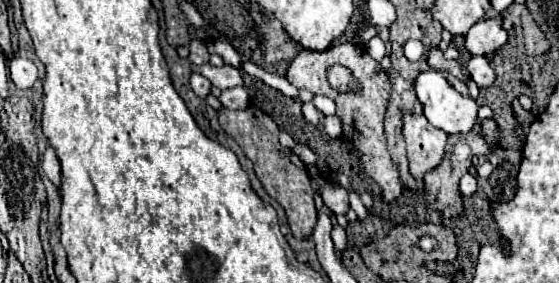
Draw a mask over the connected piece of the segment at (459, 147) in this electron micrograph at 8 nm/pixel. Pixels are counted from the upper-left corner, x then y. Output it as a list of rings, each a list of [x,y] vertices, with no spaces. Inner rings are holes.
[[[479,122],[467,134],[451,134],[447,140],[447,146],[445,146],[445,158],[441,160],[439,166],[435,166],[433,170],[429,170],[425,174],[425,194],[429,198],[429,204],[435,210],[439,210],[443,216],[459,216],[463,210],[461,194],[459,194],[459,178],[469,170],[473,156],[489,154],[489,152],[493,152],[493,148],[483,140]]]

